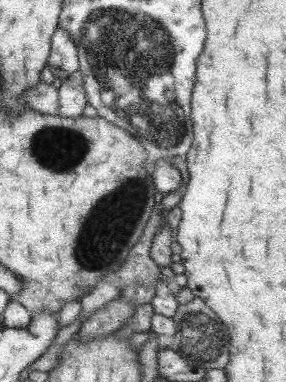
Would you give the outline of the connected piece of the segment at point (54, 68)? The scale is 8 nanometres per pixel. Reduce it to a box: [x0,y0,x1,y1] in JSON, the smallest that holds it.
[47,29,79,79]

